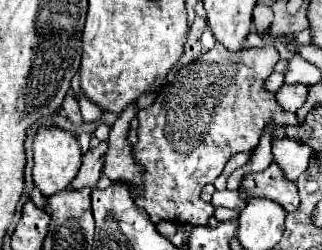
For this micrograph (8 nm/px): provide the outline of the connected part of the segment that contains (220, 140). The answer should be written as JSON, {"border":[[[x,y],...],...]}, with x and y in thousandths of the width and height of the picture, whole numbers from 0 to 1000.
{"border":[[[671,176],[652,208],[627,216],[609,248],[590,248],[578,272],[565,272],[565,280],[547,296],[540,320],[516,328],[516,336],[503,344],[503,360],[491,368],[491,384],[484,384],[484,400],[478,400],[478,416],[472,416],[466,432],[429,440],[429,456],[422,456],[429,496],[435,496],[429,520],[422,520],[422,528],[429,528],[429,568],[422,568],[422,584],[410,584],[410,624],[416,624],[416,640],[447,672],[447,696],[441,696],[441,752],[404,736],[404,744],[410,744],[404,768],[410,768],[410,792],[416,792],[422,824],[435,824],[441,840],[453,840],[460,864],[466,864],[466,880],[472,880],[478,896],[516,880],[516,888],[540,888],[540,896],[571,896],[571,888],[584,888],[584,896],[596,896],[596,904],[640,904],[640,888],[646,888],[646,880],[658,872],[658,856],[665,856],[665,824],[658,824],[658,816],[640,816],[640,808],[621,792],[621,768],[627,768],[627,752],[634,752],[646,728],[665,728],[665,720],[689,696],[689,680],[696,680],[702,648],[714,640],[714,624],[727,624],[727,616],[739,616],[739,608],[776,608],[776,600],[789,600],[789,592],[801,584],[801,568],[807,568],[807,536],[820,528],[820,512],[826,512],[832,496],[851,496],[851,504],[925,504],[925,496],[932,496],[925,472],[919,472],[919,456],[882,448],[882,440],[857,416],[851,376],[832,368],[832,360],[820,360],[820,320],[851,288],[857,248],[863,248],[863,208],[857,208],[845,176],[826,176],[807,192],[755,192],[739,200],[739,208],[714,208],[714,200],[702,200],[696,184]]]}

